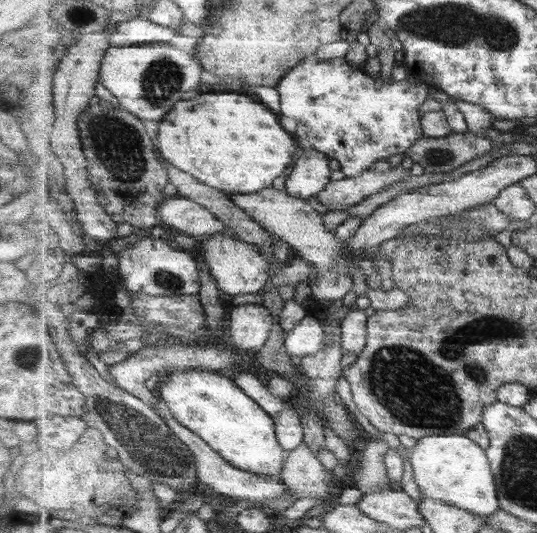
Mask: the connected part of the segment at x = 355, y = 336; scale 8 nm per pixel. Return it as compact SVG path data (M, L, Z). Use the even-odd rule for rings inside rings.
M351 307L348 315L341 321L342 347L344 353L348 352L360 355L363 347L368 343L370 317L366 311L357 307Z

